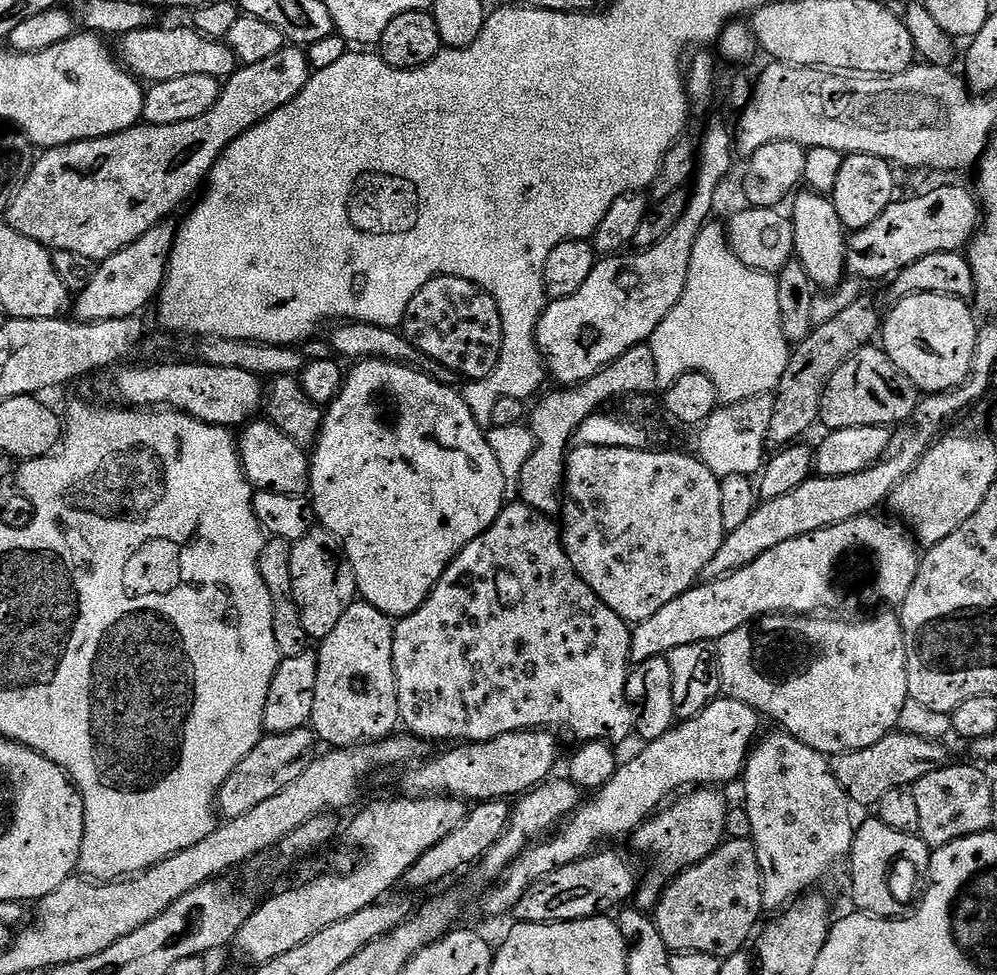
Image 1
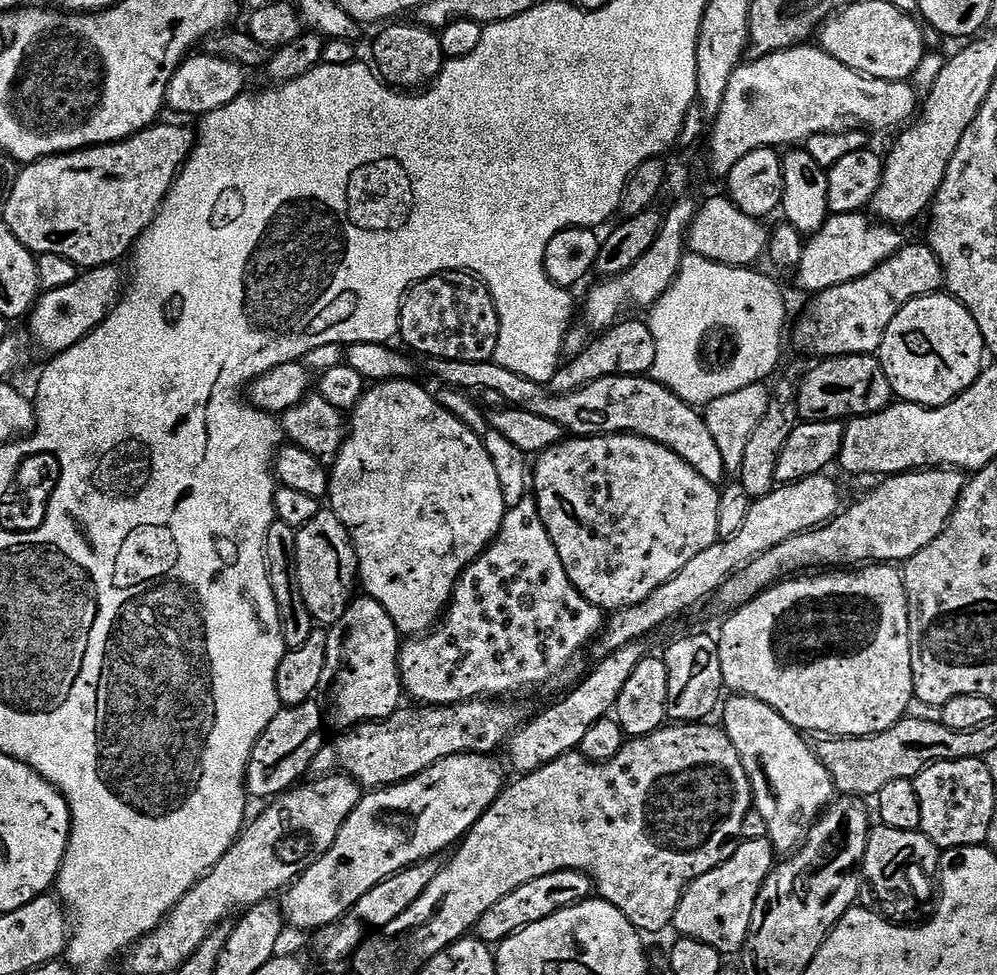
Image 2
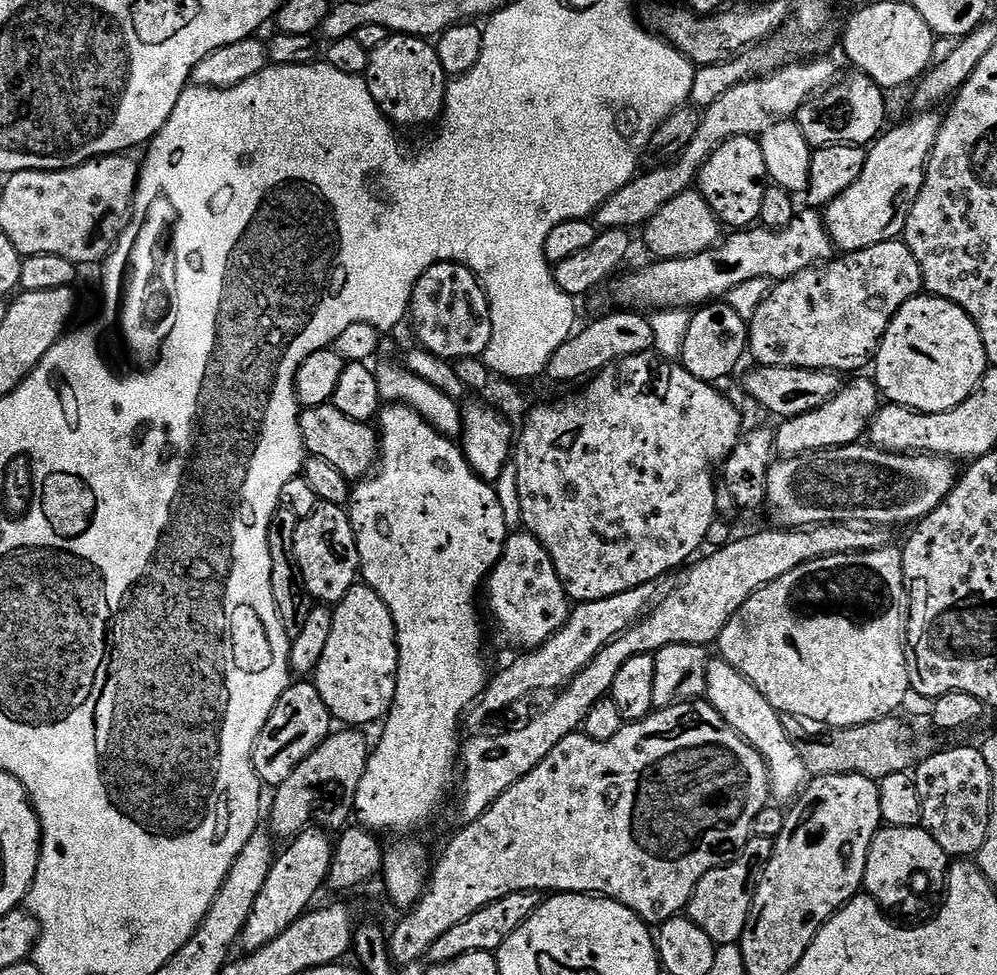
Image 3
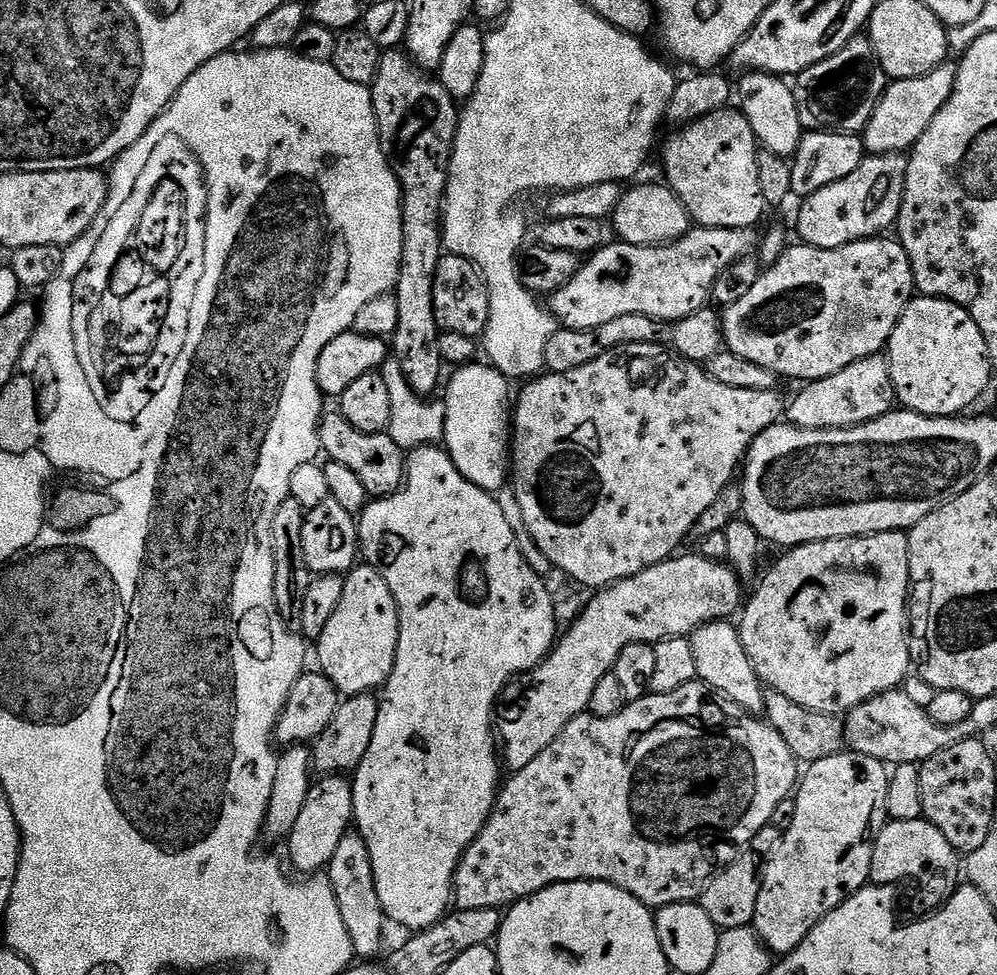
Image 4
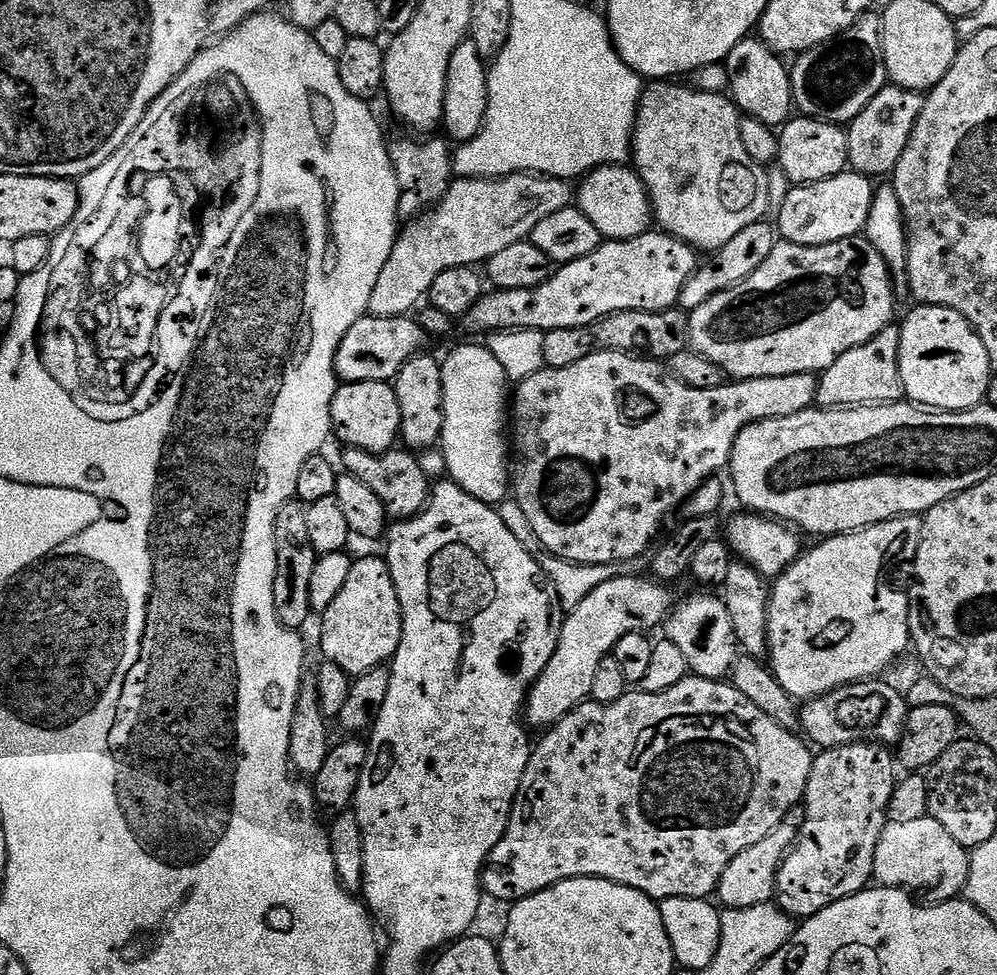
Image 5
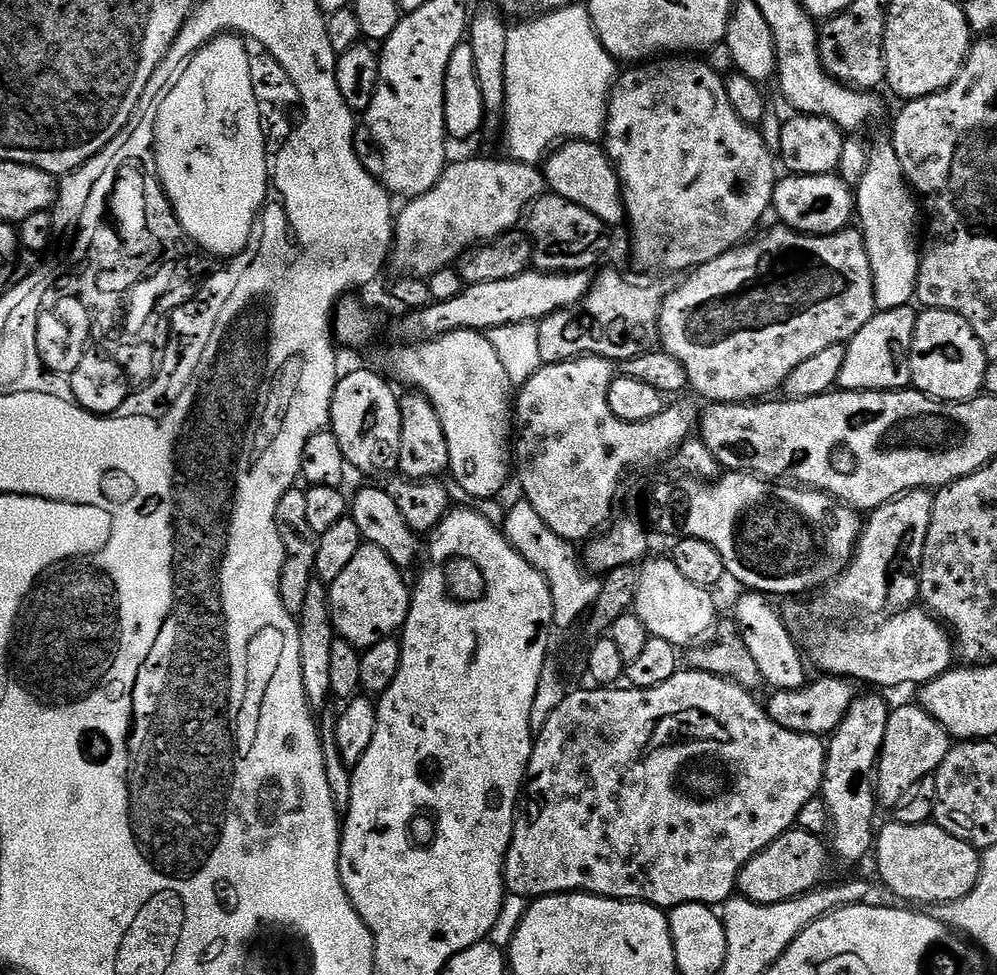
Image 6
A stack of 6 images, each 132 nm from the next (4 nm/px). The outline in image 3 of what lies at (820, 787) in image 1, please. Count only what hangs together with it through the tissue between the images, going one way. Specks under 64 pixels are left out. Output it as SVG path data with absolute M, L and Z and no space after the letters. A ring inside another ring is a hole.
M722 658L709 659L706 699L714 706L714 710L718 710L718 714L722 714L724 721L762 757L768 767L771 795L780 802L795 801L805 787L810 773L804 765L802 754L798 754L794 742L790 742L790 734L786 734L786 726L776 707L762 698L758 689Z

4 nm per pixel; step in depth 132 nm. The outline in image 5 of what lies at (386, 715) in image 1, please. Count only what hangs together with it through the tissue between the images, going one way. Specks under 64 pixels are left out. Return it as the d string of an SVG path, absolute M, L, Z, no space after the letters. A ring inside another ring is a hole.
M376 556L357 559L349 576L346 577L346 583L342 585L342 590L334 598L334 602L330 602L321 620L324 621L320 624L320 648L324 651L325 661L342 666L342 670L352 678L366 674L371 668L387 665L400 645L404 621L398 602L398 590L394 586L394 578L388 569L387 559L380 557L379 560Z

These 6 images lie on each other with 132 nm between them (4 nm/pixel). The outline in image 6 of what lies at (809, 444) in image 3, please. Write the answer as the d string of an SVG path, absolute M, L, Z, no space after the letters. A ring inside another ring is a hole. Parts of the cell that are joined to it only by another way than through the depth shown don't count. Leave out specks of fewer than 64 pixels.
M895 308L876 315L846 344L846 362L842 362L839 387L846 392L890 392L904 390L912 383L910 354L916 329L917 309Z

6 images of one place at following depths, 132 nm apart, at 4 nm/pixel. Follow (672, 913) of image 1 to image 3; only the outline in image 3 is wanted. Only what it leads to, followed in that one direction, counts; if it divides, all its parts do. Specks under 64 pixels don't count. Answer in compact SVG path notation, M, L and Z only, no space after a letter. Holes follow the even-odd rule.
M744 856L741 860L732 860L729 864L721 863L711 868L702 879L696 883L694 894L690 898L686 915L693 920L717 945L739 944L746 930L746 922L750 918L752 899L756 888L760 885L761 861L751 860Z

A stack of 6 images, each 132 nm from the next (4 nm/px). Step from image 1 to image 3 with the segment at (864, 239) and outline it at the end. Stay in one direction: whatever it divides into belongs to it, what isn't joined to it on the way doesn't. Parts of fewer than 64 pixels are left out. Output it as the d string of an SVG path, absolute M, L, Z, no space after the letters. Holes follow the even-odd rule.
M807 206L801 207L784 228L749 226L728 235L710 250L702 250L702 254L677 260L657 259L652 262L656 264L638 269L636 276L621 275L621 298L637 300L641 309L648 308L644 310L696 308L727 297L735 288L742 288L746 282L779 282L807 268L815 268L834 256L834 245L823 215L817 209Z

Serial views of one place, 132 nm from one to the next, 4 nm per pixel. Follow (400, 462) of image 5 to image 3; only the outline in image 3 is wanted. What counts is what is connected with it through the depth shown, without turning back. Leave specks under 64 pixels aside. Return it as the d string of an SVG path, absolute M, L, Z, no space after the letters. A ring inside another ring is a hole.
M331 402L322 406L303 409L300 413L300 433L304 439L304 447L308 456L317 456L323 458L325 462L330 462L334 470L341 474L350 482L359 482L369 475L375 469L380 459L380 437L377 429L371 423L363 424L354 422L354 418L346 418L342 410L338 410Z

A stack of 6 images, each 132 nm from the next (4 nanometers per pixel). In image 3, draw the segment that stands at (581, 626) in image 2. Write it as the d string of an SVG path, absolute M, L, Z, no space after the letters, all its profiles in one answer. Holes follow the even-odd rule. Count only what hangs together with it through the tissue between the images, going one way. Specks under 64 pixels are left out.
M516 530L504 543L504 553L486 581L488 612L500 627L500 636L516 650L542 646L568 620L574 607L562 578L556 573L544 544L527 530Z

